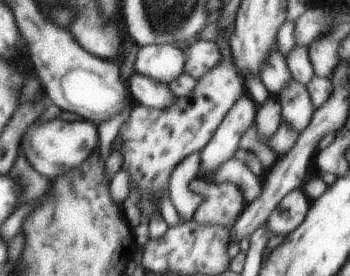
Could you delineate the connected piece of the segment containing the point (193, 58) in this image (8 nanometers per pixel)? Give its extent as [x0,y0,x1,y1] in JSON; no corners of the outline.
[183,40,223,79]

